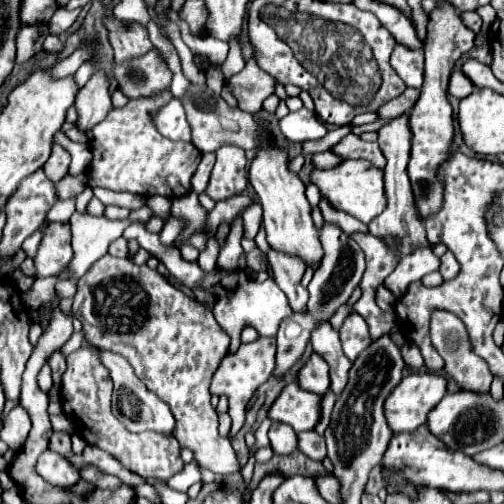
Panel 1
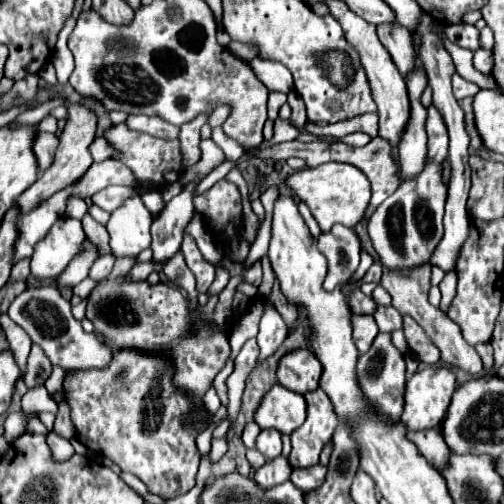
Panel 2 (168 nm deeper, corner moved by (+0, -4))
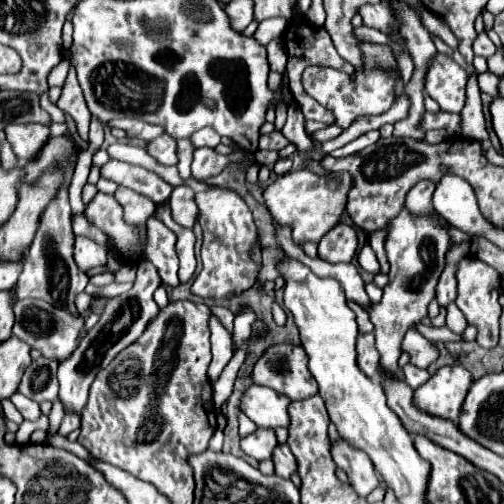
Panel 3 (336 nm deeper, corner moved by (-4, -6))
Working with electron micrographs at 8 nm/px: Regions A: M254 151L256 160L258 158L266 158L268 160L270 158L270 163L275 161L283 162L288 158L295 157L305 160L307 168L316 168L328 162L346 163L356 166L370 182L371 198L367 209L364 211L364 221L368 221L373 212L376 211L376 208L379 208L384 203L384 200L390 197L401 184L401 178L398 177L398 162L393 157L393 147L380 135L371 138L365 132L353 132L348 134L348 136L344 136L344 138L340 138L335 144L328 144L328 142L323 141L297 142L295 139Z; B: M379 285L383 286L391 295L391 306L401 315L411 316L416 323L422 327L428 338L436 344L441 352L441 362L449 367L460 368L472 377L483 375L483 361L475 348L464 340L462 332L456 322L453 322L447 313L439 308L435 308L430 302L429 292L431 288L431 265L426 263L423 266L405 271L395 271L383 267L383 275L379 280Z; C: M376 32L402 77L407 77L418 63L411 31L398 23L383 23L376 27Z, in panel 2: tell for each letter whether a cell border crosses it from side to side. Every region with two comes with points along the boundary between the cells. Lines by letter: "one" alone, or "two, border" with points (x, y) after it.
A: two, border (371, 139), (361, 146), (338, 142)
B: one
C: one

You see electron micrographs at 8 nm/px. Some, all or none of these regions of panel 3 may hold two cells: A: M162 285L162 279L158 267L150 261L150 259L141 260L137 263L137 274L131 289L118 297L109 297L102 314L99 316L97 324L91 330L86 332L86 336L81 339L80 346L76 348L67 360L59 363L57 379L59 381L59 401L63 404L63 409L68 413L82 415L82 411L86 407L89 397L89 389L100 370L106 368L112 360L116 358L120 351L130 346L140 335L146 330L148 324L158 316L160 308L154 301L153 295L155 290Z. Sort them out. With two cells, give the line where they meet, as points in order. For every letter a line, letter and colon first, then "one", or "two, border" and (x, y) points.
A: one

